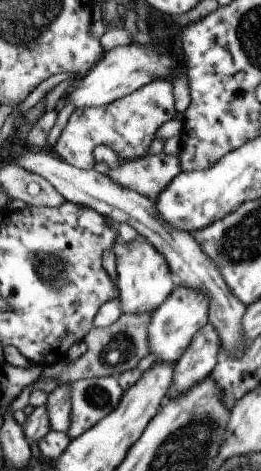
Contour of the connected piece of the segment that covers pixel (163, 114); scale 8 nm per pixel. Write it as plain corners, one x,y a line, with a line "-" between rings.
158,79
106,106
90,106
84,110
75,110
54,152
60,159
83,170
92,169
92,154
94,148
100,145
113,149
119,155
120,161
137,160
146,156
156,132
176,117
174,89
172,81

